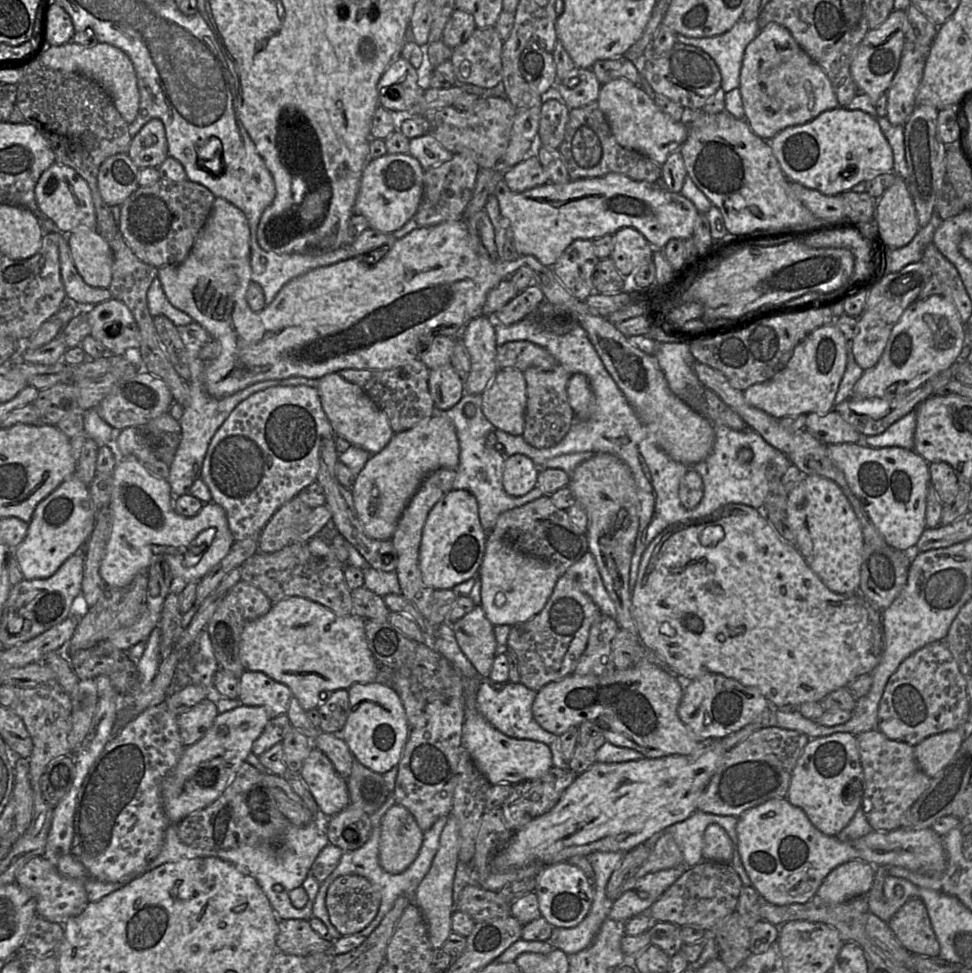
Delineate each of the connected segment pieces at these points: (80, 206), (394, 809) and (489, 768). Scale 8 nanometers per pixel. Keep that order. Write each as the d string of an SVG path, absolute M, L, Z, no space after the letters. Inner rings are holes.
M54 163L40 176L35 186L38 210L64 234L78 228L96 229L97 220L87 182L71 167Z
M393 804L381 818L381 867L391 874L404 872L416 859L422 841L423 831L413 815L404 806Z
M468 710L466 713L462 746L491 785L514 785L534 780L542 777L553 767L552 753L546 744L508 737L489 724L477 710Z

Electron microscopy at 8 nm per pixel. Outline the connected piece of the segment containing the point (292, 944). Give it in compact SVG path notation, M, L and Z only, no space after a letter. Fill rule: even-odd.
M305 919L279 920L276 937L277 949L291 955L307 956L318 952L331 952L333 943L321 937Z

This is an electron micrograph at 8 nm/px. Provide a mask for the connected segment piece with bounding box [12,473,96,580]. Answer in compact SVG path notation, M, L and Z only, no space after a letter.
M72 474L36 506L24 540L12 550L24 579L48 578L67 558L82 551L93 530L95 517L89 486Z

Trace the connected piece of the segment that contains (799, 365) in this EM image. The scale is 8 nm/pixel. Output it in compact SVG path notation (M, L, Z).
M834 323L815 329L796 346L788 362L772 378L743 391L745 400L777 419L828 413L835 406L835 396L846 369L848 345L849 341Z

